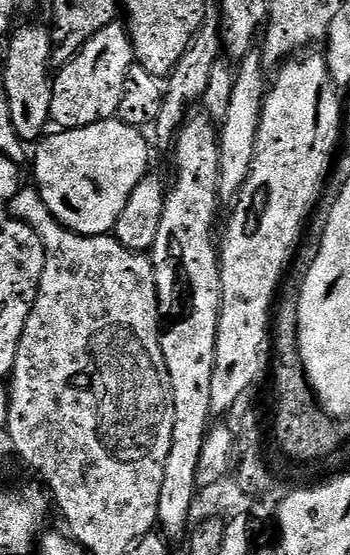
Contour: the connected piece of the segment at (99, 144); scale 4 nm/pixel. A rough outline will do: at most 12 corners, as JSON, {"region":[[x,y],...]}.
{"region":[[118,121],[47,133],[33,151],[48,212],[89,238],[113,231],[151,169]]}

